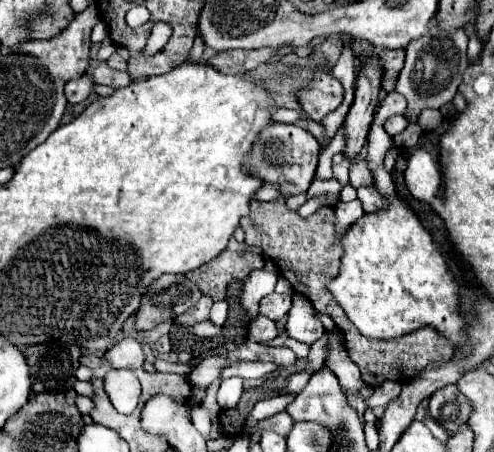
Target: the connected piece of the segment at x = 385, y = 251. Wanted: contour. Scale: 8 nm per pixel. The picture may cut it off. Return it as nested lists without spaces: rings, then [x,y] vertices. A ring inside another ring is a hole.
[[[393,91],[381,101],[375,113],[367,139],[367,163],[375,177],[375,187],[389,197],[389,207],[379,213],[363,215],[351,225],[349,233],[341,239],[345,247],[341,271],[327,289],[365,337],[395,339],[417,331],[423,325],[431,325],[451,339],[457,351],[465,343],[465,323],[461,321],[457,307],[459,285],[447,271],[443,255],[433,247],[433,239],[427,229],[403,201],[397,201],[393,179],[383,167],[383,157],[393,147],[393,139],[385,133],[383,123],[391,115],[405,115],[405,111],[407,101],[403,95]]]

